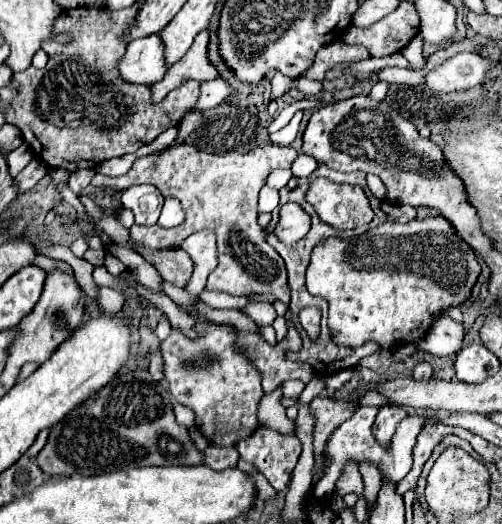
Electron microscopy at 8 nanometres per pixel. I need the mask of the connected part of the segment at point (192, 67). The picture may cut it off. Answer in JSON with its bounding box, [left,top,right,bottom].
[152,30,220,100]

